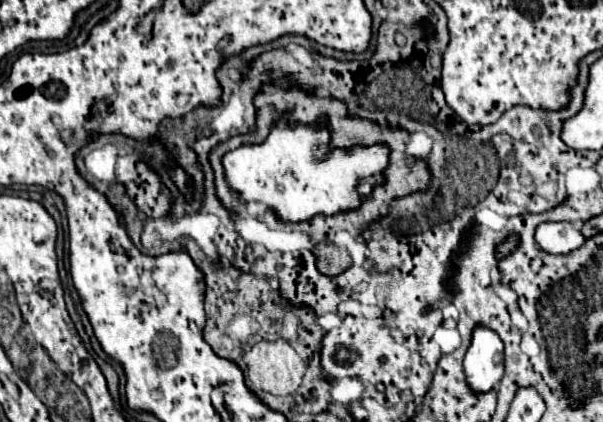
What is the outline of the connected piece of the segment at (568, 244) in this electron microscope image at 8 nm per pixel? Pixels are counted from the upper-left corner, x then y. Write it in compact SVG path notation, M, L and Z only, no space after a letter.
M542 222L536 228L536 242L550 254L568 254L584 244L584 236L572 222Z

